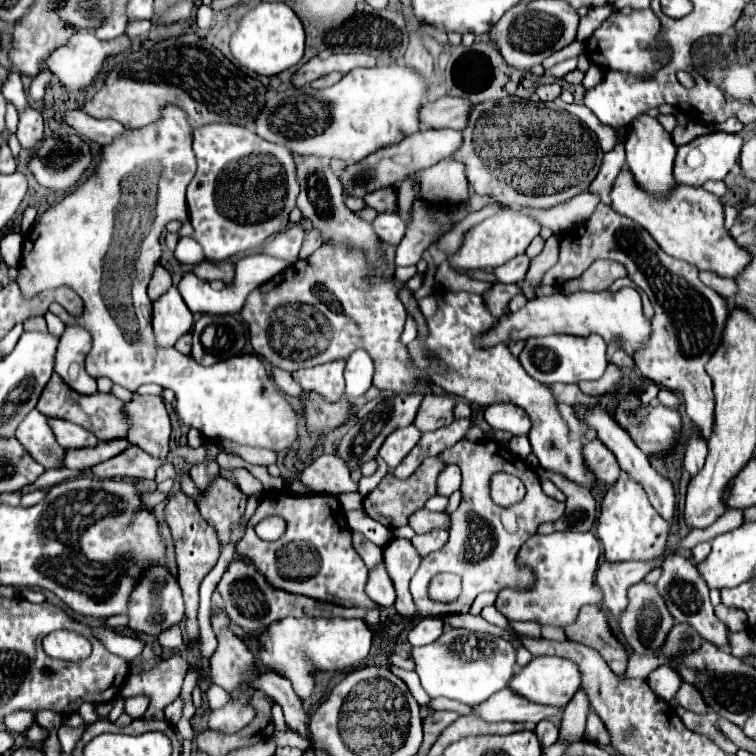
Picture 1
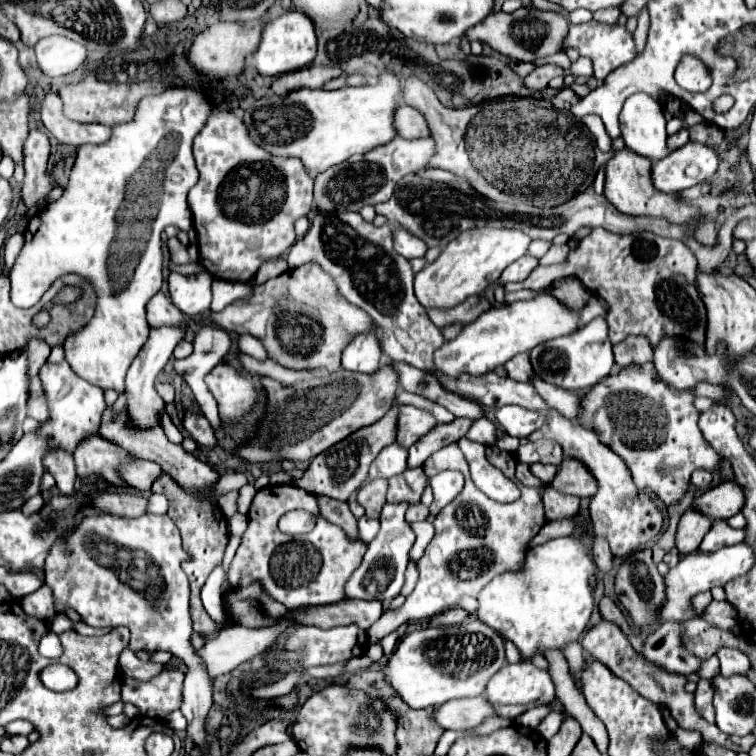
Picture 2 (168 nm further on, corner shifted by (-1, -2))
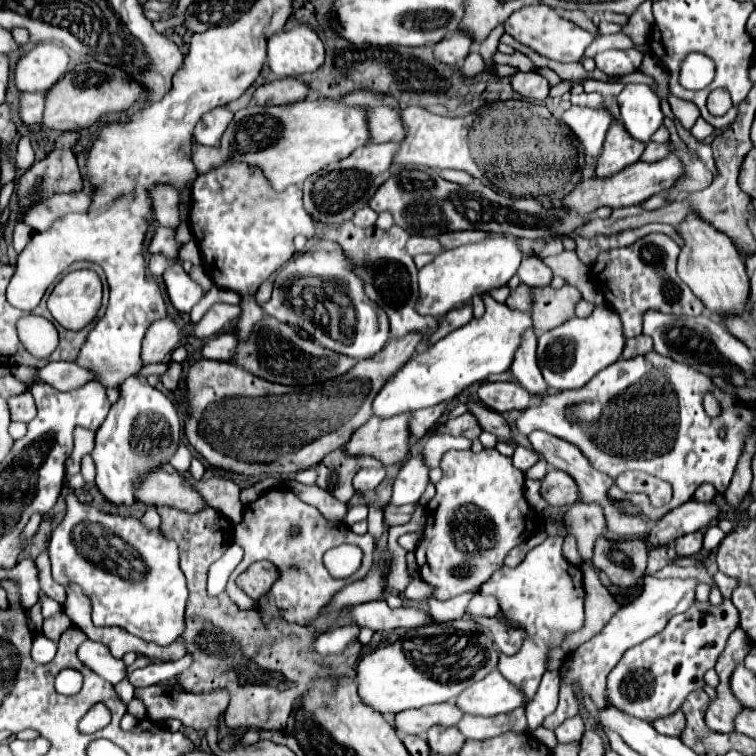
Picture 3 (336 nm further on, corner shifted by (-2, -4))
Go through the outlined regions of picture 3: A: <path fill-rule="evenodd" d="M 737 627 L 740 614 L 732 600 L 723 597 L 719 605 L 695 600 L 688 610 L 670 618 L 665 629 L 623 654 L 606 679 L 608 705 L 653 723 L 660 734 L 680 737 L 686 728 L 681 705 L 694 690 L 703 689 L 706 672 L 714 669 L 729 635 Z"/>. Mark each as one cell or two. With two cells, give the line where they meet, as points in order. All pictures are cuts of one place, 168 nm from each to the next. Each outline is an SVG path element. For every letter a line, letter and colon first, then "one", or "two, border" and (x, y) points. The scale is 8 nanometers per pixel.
A: two, border (679, 710), (676, 709), (672, 713), (658, 718), (654, 723)

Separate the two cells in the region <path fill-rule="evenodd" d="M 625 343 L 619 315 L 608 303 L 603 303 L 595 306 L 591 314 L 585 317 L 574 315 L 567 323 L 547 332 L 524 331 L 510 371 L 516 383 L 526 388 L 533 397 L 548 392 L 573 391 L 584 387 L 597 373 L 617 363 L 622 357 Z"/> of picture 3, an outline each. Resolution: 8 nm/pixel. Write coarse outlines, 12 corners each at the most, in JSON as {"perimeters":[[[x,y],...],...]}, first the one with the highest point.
{"perimeters":[[[608,303],[538,335],[551,392],[573,391],[622,357]],[[524,331],[510,369],[533,397],[551,392],[537,362],[538,335]]]}

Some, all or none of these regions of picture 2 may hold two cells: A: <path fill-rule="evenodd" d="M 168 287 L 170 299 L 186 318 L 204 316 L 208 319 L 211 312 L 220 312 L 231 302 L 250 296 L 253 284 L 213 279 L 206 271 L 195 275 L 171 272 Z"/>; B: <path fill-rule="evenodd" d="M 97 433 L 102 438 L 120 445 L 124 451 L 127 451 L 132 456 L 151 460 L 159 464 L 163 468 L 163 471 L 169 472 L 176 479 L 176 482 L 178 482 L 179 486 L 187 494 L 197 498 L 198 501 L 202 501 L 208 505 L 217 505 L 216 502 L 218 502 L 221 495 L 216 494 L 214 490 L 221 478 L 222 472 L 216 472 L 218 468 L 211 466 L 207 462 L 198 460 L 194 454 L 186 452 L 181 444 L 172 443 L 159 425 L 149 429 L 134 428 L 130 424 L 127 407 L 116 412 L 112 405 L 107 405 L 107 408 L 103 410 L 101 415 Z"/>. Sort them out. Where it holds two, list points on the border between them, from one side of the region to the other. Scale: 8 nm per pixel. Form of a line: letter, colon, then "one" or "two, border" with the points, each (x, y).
A: two, border (213, 279), (211, 281), (212, 298), (210, 305), (213, 311)
B: one

